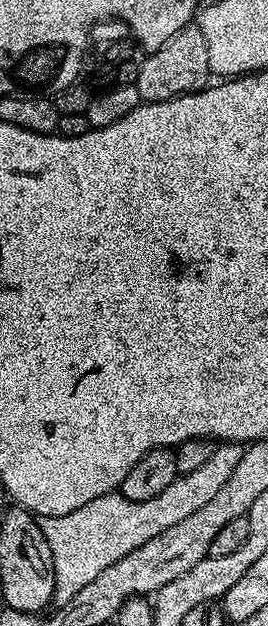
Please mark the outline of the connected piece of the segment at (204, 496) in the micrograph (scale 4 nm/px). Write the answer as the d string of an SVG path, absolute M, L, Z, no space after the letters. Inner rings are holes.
M218 443L213 449L211 458L207 458L207 462L199 466L199 470L191 470L178 475L177 480L171 482L167 490L163 490L163 494L155 494L155 498L147 502L131 502L117 492L108 492L95 498L95 502L87 502L87 506L79 506L79 510L71 510L71 514L40 517L39 523L43 530L43 538L47 538L47 546L51 546L51 558L53 559L53 573L55 574L53 604L64 606L67 602L71 602L71 598L75 598L75 594L79 594L79 590L83 590L87 582L99 578L99 574L103 574L107 566L115 566L115 562L119 562L123 554L131 554L131 550L143 546L143 542L155 538L155 534L163 534L167 526L175 526L175 522L181 522L188 515L195 514L195 510L207 506L207 502L211 502L211 498L215 498L217 491L227 483L227 478L231 478L235 466L239 466L242 451L240 444Z

